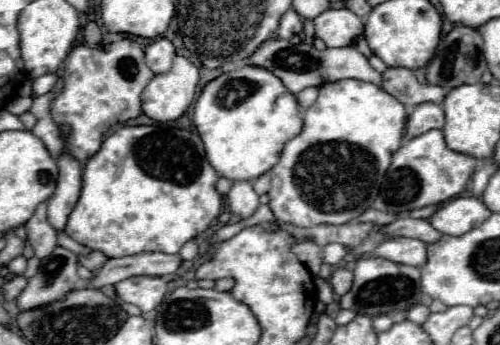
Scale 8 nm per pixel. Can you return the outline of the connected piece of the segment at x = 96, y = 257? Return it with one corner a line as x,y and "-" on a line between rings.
95,251
95,253
89,253
89,255
81,255
79,257
79,263
83,265
83,267
87,267
89,271
93,271
93,269
97,269
97,267
101,267
101,263
105,263
105,255
103,253
99,253
99,251

